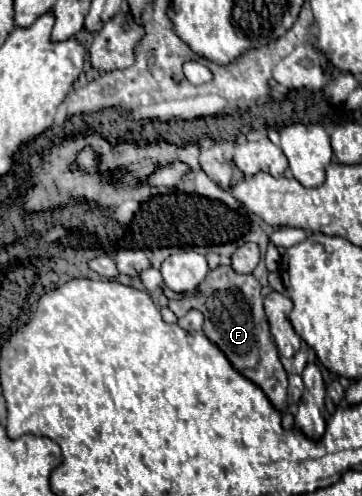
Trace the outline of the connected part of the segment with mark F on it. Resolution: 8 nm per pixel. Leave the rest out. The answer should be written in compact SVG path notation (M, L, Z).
M216 267L212 269L204 283L198 287L200 295L196 297L194 291L186 293L182 301L170 301L168 307L174 311L176 317L184 317L190 309L198 309L204 315L204 335L216 343L222 353L228 357L232 367L254 385L258 385L268 401L284 415L286 411L286 387L288 387L288 373L284 371L278 349L270 337L268 321L262 307L260 283L254 275L238 275L232 267Z

